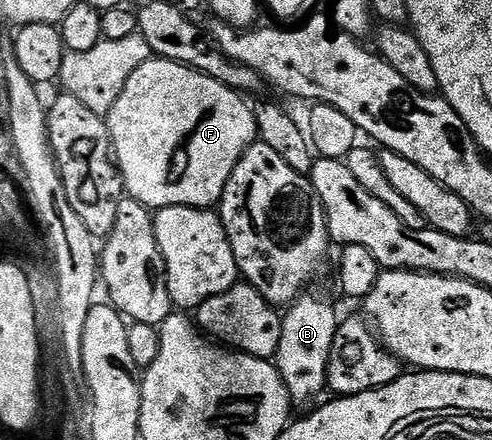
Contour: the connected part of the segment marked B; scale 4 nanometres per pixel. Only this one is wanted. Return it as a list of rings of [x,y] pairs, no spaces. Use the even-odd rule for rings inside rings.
[[[301,294],[287,305],[280,321],[282,338],[274,357],[276,369],[293,401],[312,400],[325,391],[328,377],[330,346],[338,327],[338,315],[320,296]]]

